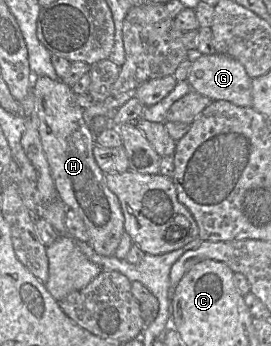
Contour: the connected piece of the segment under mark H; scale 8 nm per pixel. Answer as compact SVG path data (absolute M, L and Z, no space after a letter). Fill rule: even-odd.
M47 76L34 77L31 91L35 97L40 141L58 196L84 222L90 247L99 255L113 256L124 233L124 217L117 196L106 185L104 173L94 159L95 136L83 118L83 108L76 103L76 94L71 90L71 86L59 79L52 80Z

